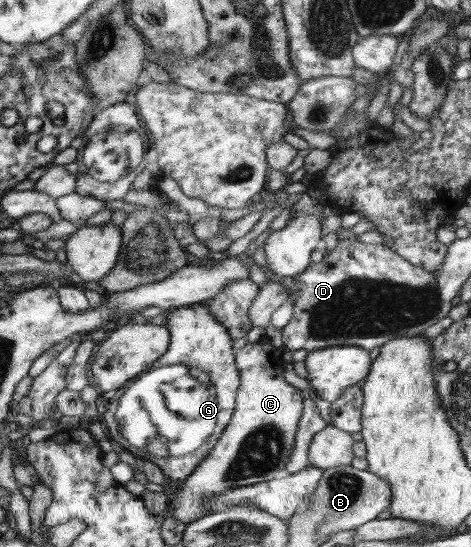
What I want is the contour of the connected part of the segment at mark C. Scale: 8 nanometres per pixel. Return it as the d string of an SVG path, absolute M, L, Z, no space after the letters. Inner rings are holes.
M262 337L236 349L235 364L240 374L232 419L210 453L185 479L173 500L174 517L186 524L209 513L209 499L223 491L286 476L285 465L295 446L296 432L303 410L302 391L278 374L279 354L269 338Z

